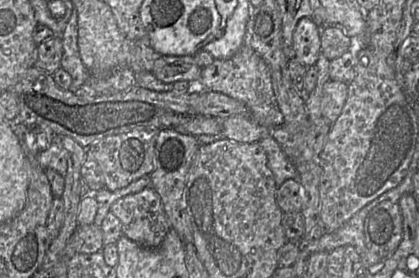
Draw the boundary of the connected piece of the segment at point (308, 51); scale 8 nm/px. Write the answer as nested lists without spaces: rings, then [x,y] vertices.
[[[302,17],[293,32],[292,57],[306,67],[317,61],[320,53],[320,30],[310,17]]]

